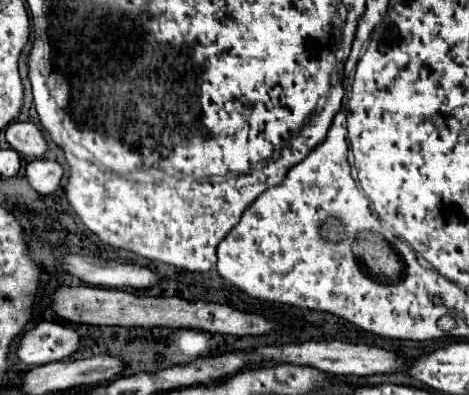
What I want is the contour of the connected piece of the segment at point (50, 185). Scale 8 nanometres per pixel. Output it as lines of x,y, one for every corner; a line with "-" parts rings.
34,159
26,167
26,177
40,195
50,195
60,187
60,181
64,177
64,167
58,161

